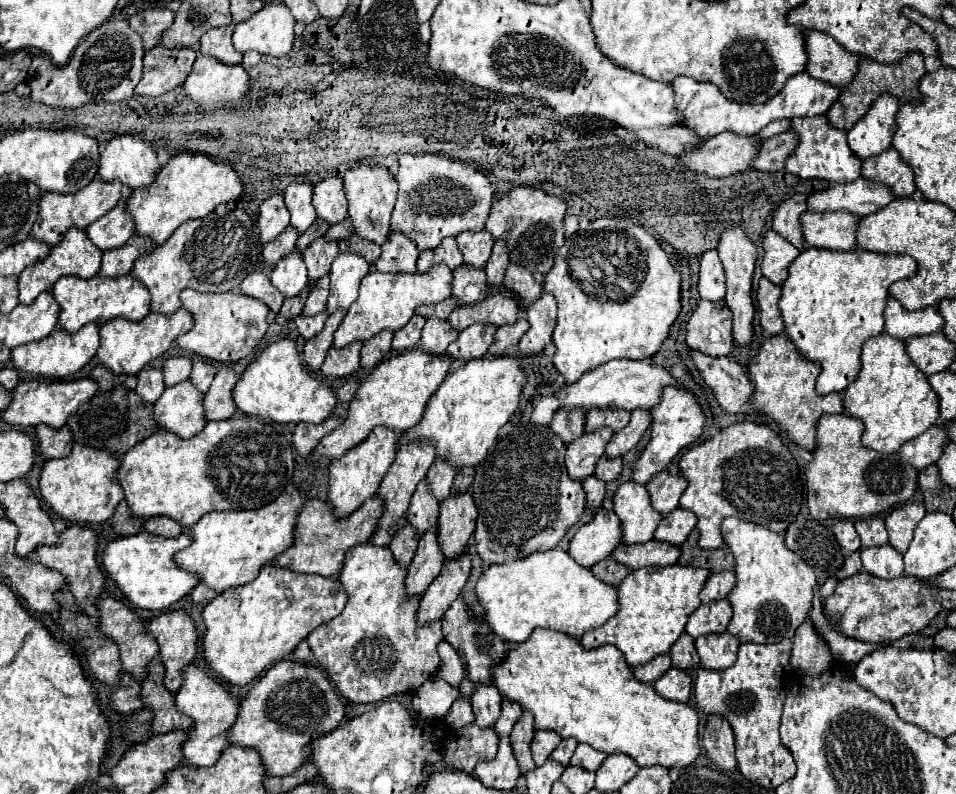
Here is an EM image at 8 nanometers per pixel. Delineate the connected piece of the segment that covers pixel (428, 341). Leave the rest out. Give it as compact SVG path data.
M429 318L425 322L425 328L421 332L421 346L425 352L431 354L445 354L447 346L459 336L459 332L455 332L447 322L437 320L437 318Z

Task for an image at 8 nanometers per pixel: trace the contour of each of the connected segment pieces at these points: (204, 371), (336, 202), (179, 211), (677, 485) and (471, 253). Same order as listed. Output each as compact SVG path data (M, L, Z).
M195 360L193 362L193 370L191 370L191 384L195 384L195 388L199 388L199 392L207 392L211 382L213 382L213 376L215 376L215 366L209 364L207 360Z
M325 178L313 186L313 208L319 220L327 220L329 226L347 218L347 198L341 178Z
M177 154L157 174L147 188L135 188L123 198L127 214L135 222L139 236L151 238L155 244L163 244L177 226L191 218L207 216L217 204L225 204L243 192L239 176L229 164L215 162L205 154Z
M659 472L659 474L651 476L651 480L645 484L645 488L649 492L651 506L659 514L667 514L675 506L679 506L679 498L681 498L683 490L687 488L687 480L683 476L671 476L667 472Z
M481 230L481 232L461 232L459 236L455 236L455 240L459 244L459 250L463 254L465 264L483 270L485 264L487 264L487 258L491 256L491 248L493 248L491 234L487 234L485 230Z

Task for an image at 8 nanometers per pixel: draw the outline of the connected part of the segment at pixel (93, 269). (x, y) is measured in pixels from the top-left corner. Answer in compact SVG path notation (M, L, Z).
M71 228L67 230L65 238L51 248L49 256L29 268L25 268L21 274L19 274L19 302L21 304L31 304L41 292L49 292L53 288L53 284L61 278L61 276L77 276L77 278L93 278L97 272L99 272L99 266L101 266L101 250L95 248L91 244L91 240L87 238L87 234L83 230L77 230L77 228Z

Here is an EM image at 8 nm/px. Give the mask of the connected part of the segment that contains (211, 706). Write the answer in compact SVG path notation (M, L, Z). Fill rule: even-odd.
M187 664L183 668L183 684L173 694L175 706L181 714L193 720L193 726L187 730L187 740L181 744L181 752L187 764L191 766L211 766L217 762L219 754L229 746L227 728L235 722L239 700L231 698L225 688L203 668Z

